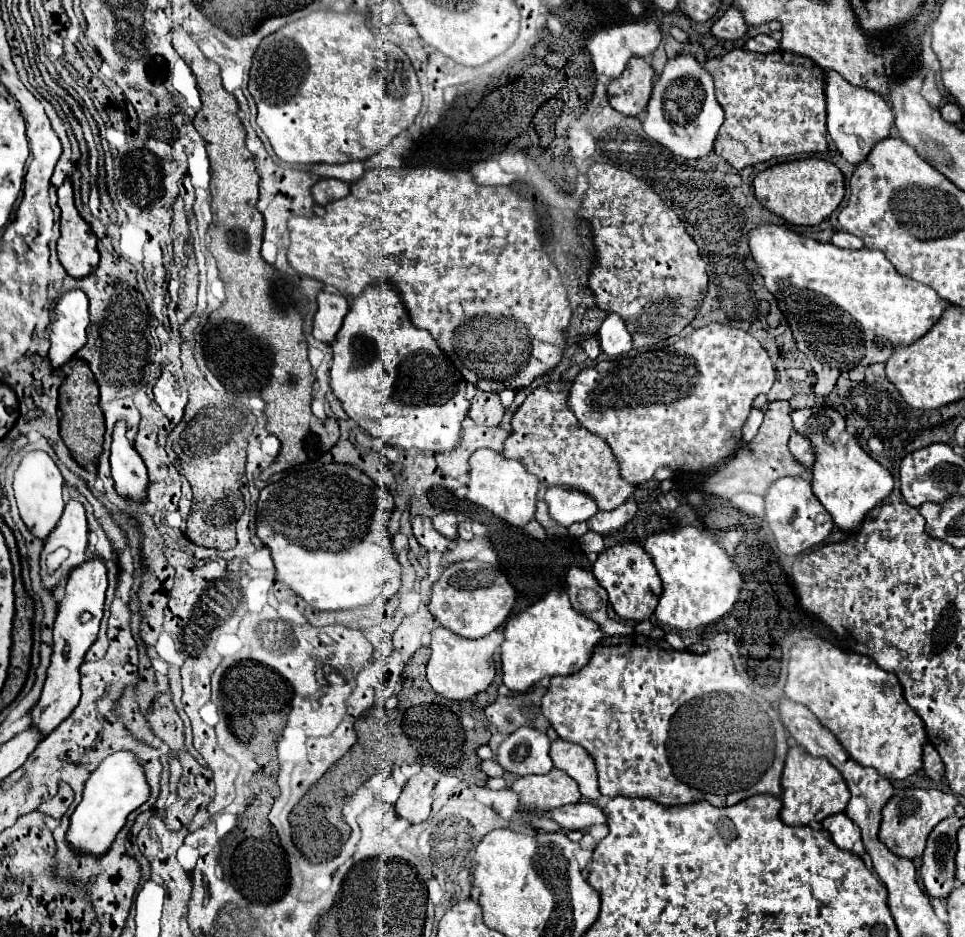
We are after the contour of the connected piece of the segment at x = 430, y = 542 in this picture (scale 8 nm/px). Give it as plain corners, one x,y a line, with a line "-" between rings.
413,516
411,518
411,528
413,528
413,534
415,534
417,542
425,550
429,550
429,552
441,552
443,554
445,550
451,548
451,540
447,540
445,536
441,536
435,530
431,518
427,518
427,516

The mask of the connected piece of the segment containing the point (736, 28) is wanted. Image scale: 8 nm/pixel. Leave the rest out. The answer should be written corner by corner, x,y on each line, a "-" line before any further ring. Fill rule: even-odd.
727,10
713,26
711,26
711,34
717,40
737,40
747,32
747,24
741,16
739,10

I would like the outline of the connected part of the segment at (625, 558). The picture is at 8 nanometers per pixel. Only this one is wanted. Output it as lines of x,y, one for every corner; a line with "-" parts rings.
625,542
625,544
617,544
613,548
603,550
599,554
597,562
593,564
593,574
595,574
597,582
607,590
609,604
615,608
615,612
625,620
637,622
636,633
653,639
664,638
664,631
649,620
649,616
653,614
653,610
659,602
659,594
661,594
659,574
651,562
651,558
647,556
647,552
643,552
639,542

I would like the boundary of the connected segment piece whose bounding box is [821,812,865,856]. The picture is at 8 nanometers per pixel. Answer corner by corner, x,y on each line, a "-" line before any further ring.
845,812
833,814
833,816
825,818
821,824
823,824
823,828
825,828
827,832
831,832
833,842
835,842
839,848
851,850
851,852
855,852
857,856
863,856
863,854
865,854
859,826
857,826
851,818
847,818

